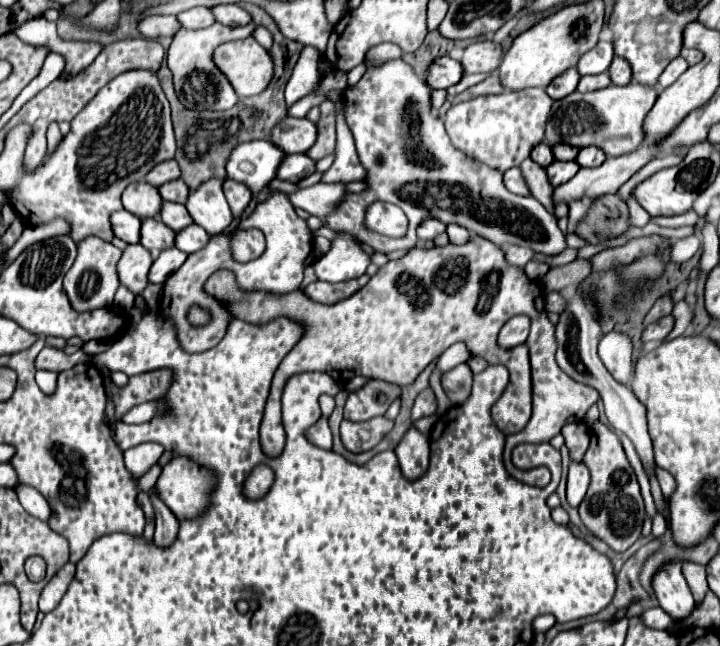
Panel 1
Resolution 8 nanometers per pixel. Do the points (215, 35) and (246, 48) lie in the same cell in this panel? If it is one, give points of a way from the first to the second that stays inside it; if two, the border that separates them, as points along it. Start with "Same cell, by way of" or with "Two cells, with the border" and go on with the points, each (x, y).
Two cells, with the border (239, 98), (234, 88), (228, 82), (228, 79), (225, 79), (224, 74), (216, 68), (212, 60), (212, 54), (224, 42), (239, 40), (252, 35)

